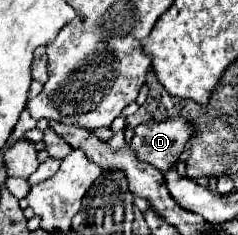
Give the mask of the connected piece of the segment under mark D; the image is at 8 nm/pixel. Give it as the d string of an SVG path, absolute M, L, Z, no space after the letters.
M183 118L139 124L135 128L131 148L139 154L139 160L165 172L175 166L185 142L191 138L189 134L191 124Z

